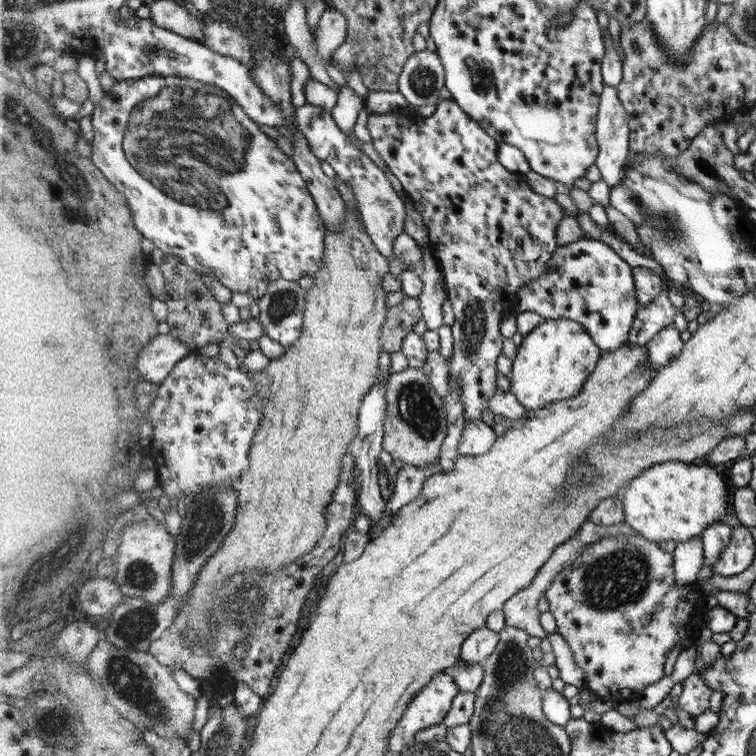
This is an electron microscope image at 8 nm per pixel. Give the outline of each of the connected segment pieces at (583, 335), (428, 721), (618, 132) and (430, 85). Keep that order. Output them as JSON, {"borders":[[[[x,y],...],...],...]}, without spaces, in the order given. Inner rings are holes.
{"borders":[[[[566,318],[542,320],[537,328],[524,336],[517,347],[517,355],[508,375],[510,392],[527,411],[576,397],[597,368],[601,353],[602,350],[582,324]]],[[[450,671],[439,672],[407,705],[403,717],[389,739],[388,750],[401,753],[414,743],[416,734],[424,728],[445,721],[453,708],[454,697],[460,692]]],[[[605,86],[597,114],[597,142],[600,144],[596,165],[601,179],[610,187],[621,183],[625,162],[629,158],[628,114],[617,88]]],[[[422,50],[406,61],[400,76],[400,94],[414,106],[437,104],[445,87],[445,70],[437,52]]]]}

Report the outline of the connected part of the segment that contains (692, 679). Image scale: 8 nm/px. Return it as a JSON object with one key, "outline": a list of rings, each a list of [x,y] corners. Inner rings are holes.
{"outline":[[[692,673],[682,682],[682,690],[677,704],[694,718],[709,709],[712,689],[704,682],[701,674]]]}

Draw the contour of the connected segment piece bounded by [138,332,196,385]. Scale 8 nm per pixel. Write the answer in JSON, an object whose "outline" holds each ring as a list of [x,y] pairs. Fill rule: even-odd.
{"outline":[[[171,332],[157,336],[148,344],[139,356],[140,377],[150,383],[161,385],[169,377],[178,363],[196,352],[182,339]]]}

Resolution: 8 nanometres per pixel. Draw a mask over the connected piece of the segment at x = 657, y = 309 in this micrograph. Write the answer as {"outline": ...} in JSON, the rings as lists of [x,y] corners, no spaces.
{"outline":[[[663,291],[646,305],[640,306],[633,329],[629,332],[629,344],[645,346],[660,330],[674,323],[674,317],[679,310],[672,306],[668,292]]]}

